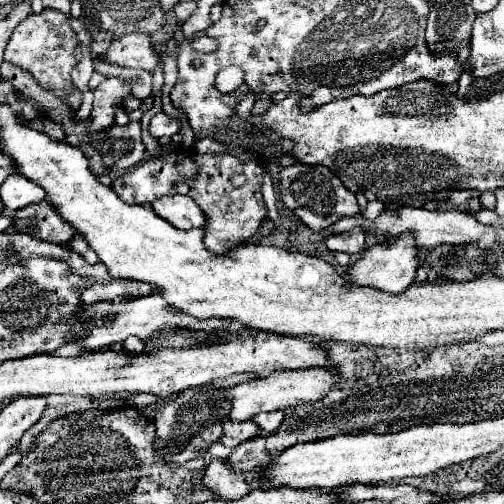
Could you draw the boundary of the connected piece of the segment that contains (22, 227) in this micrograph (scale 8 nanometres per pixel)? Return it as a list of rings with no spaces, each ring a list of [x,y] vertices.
[[[43,202],[43,206],[29,204],[21,210],[15,210],[11,226],[15,228],[15,232],[25,232],[33,238],[53,244],[69,242],[75,234],[75,228],[61,220],[49,202]]]

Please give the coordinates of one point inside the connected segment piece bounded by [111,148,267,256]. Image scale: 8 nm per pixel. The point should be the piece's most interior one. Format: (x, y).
(233, 213)

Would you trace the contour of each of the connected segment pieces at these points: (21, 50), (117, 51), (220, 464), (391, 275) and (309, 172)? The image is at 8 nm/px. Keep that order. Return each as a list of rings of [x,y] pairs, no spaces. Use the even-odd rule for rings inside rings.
[[[45,8],[41,14],[29,14],[21,26],[17,26],[7,42],[5,60],[33,74],[37,84],[55,94],[65,94],[73,88],[71,70],[75,68],[75,48],[79,44],[77,32],[69,26],[69,20],[63,12]]]
[[[123,34],[113,40],[113,46],[109,46],[107,60],[117,66],[143,68],[147,72],[153,72],[159,56],[153,52],[149,34]]]
[[[219,458],[211,460],[205,468],[203,484],[223,500],[239,500],[251,490],[251,486],[243,478],[237,478],[237,472]]]
[[[403,234],[401,238],[389,238],[387,242],[375,244],[369,250],[365,250],[363,256],[347,272],[347,278],[351,286],[369,286],[369,288],[379,288],[389,294],[399,294],[399,292],[405,292],[407,286],[413,284],[417,266],[419,266],[417,246],[409,234]]]
[[[291,164],[279,172],[279,188],[283,204],[311,230],[321,232],[323,228],[337,222],[341,216],[357,216],[359,204],[355,194],[341,184],[341,180],[325,166],[309,166],[309,164]]]

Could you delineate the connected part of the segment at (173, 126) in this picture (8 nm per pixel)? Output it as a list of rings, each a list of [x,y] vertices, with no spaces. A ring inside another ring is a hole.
[[[159,112],[151,118],[151,124],[149,124],[149,132],[151,136],[155,138],[161,138],[161,136],[173,136],[177,134],[179,130],[179,120],[175,118],[169,118],[165,112]]]

